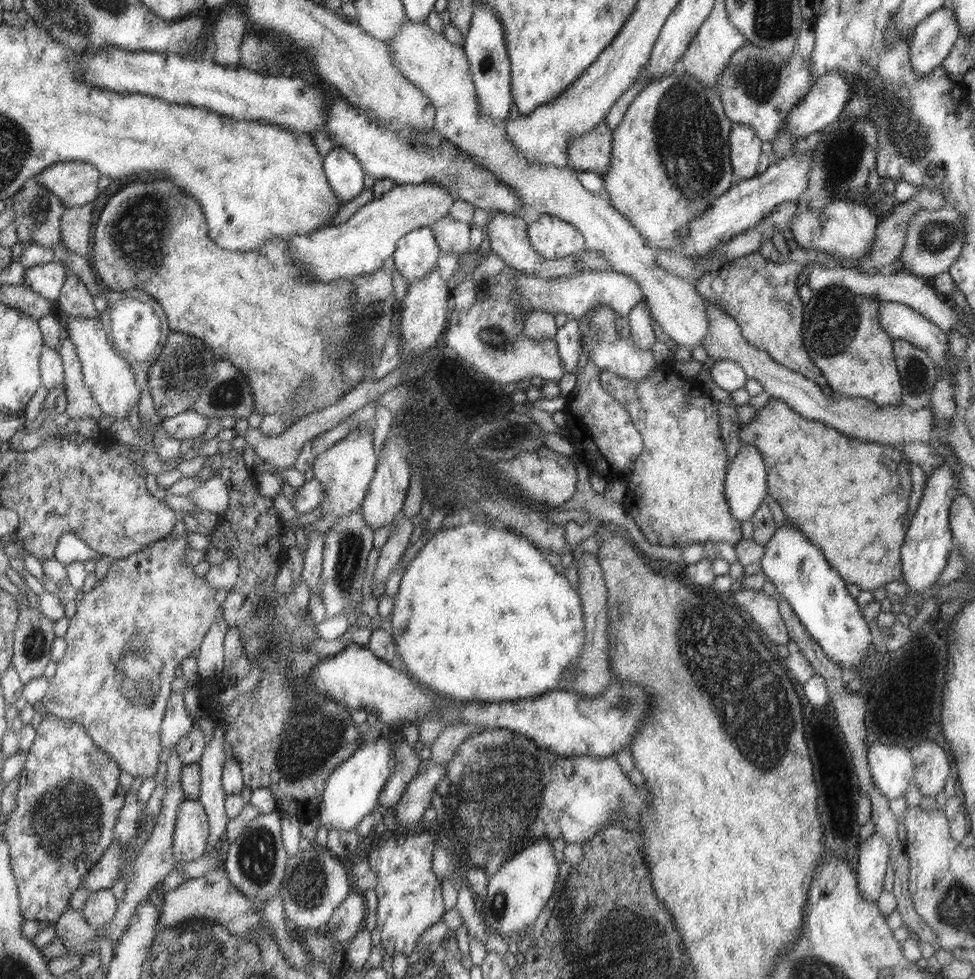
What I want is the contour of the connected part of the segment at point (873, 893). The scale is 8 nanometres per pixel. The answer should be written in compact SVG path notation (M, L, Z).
M873 833L859 847L858 881L862 897L877 901L883 889L889 862L890 844L880 833Z

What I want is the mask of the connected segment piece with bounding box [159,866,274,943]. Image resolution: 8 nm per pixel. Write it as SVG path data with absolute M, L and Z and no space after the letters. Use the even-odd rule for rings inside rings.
M222 866L207 871L204 876L189 879L184 884L180 884L176 890L165 892L164 903L161 920L159 920L159 930L198 918L210 920L214 924L217 922L225 926L233 935L244 937L244 939L254 943L258 942L256 935L267 933L274 938L274 930L264 924L264 920L258 914L254 903L233 886L229 880L228 872ZM253 930L255 931L254 934L252 933Z

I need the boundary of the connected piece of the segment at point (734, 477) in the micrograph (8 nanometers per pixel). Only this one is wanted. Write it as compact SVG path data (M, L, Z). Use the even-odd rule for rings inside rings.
M740 445L736 457L729 461L729 469L725 476L725 497L732 507L733 517L738 521L750 520L752 515L762 505L766 494L766 466L762 453L754 445Z

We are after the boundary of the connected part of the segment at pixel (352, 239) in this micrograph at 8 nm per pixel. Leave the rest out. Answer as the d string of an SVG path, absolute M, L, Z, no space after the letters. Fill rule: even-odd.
M436 182L397 184L390 192L360 207L346 222L326 225L313 233L294 235L287 242L293 252L294 264L300 264L310 278L318 278L320 282L350 279L382 269L386 258L396 252L402 237L414 229L436 224L452 212L456 202L454 192Z

